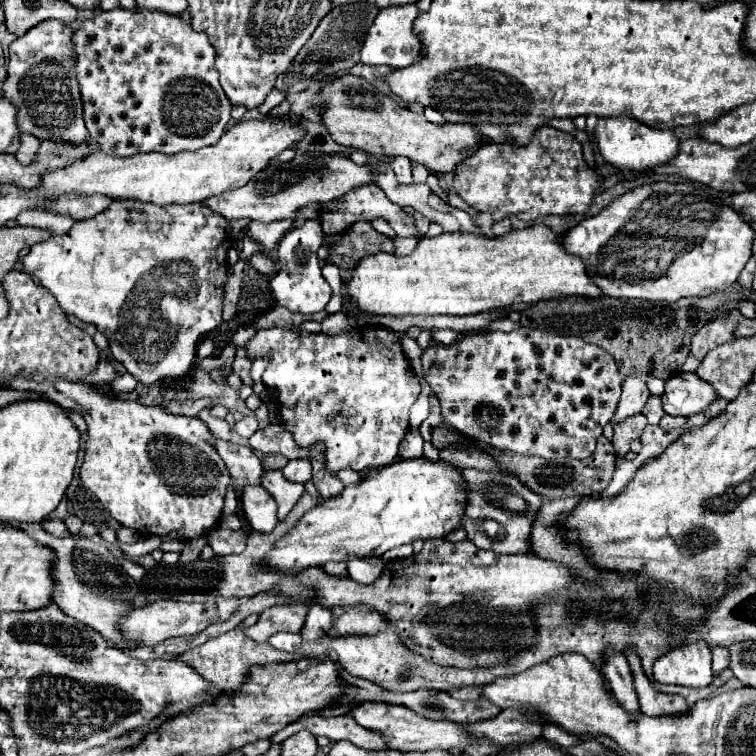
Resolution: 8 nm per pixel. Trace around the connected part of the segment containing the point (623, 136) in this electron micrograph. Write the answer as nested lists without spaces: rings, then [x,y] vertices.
[[[626,115],[602,117],[596,125],[596,135],[598,135],[600,155],[614,167],[622,171],[632,171],[632,173],[654,171],[658,165],[670,163],[676,157],[676,151],[680,147],[680,139],[676,137],[674,129],[654,129]]]

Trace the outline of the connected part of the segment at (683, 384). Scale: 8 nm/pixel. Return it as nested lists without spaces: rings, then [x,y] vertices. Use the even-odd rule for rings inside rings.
[[[678,373],[666,381],[666,391],[662,395],[664,411],[668,415],[690,417],[704,411],[716,401],[716,389],[712,383],[700,379],[696,373]]]

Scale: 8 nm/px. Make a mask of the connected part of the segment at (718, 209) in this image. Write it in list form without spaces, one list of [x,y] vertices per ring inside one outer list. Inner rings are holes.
[[[644,183],[612,201],[598,215],[580,221],[562,237],[562,247],[586,263],[586,273],[594,285],[610,297],[648,299],[674,303],[682,297],[706,297],[736,283],[740,271],[752,255],[754,231],[732,207],[710,197],[708,189],[692,183]]]

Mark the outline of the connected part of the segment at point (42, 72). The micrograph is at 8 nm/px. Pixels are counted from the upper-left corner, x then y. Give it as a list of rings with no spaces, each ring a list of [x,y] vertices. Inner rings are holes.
[[[44,21],[32,27],[26,35],[18,37],[10,45],[8,57],[8,77],[2,85],[6,99],[18,111],[18,129],[20,133],[36,135],[38,139],[60,139],[60,143],[68,143],[72,147],[80,147],[88,143],[88,129],[84,127],[84,111],[80,99],[80,85],[76,85],[76,51],[72,51],[72,27],[60,21]]]

